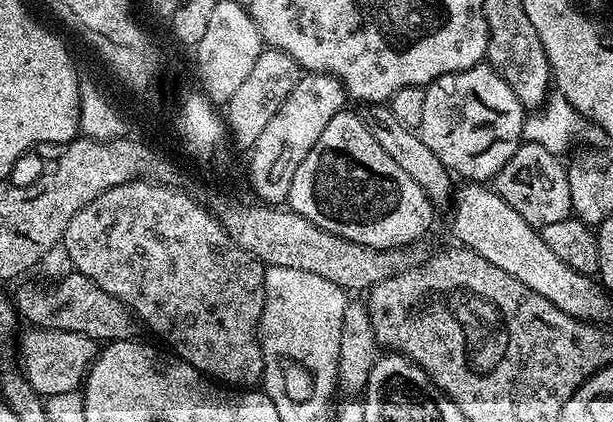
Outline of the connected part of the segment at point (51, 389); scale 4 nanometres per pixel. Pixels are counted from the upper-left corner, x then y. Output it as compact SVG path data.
M27 329L23 335L23 363L21 370L26 375L26 381L40 397L50 397L57 393L79 391L87 370L97 354L96 340L85 337L81 333L68 331L49 331L46 329Z

